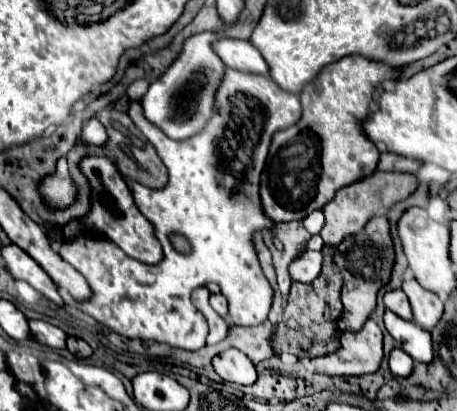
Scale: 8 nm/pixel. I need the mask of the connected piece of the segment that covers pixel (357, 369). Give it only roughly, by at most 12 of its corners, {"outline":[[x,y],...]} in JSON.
{"outline":[[368,319],[358,333],[342,333],[338,351],[312,359],[326,375],[378,371],[382,331]]}

